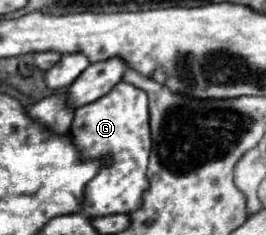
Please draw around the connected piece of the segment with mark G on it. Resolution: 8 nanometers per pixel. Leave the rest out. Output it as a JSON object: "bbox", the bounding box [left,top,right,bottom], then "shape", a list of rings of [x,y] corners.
{"bbox":[69,83,151,217],"shape":[[[117,83],[109,95],[75,109],[75,119],[69,135],[83,159],[113,159],[111,165],[105,165],[99,175],[87,185],[85,191],[85,207],[83,213],[87,217],[129,213],[141,205],[141,195],[147,187],[147,159],[151,151],[151,135],[149,135],[149,107],[145,91],[133,87],[131,83]]]}

